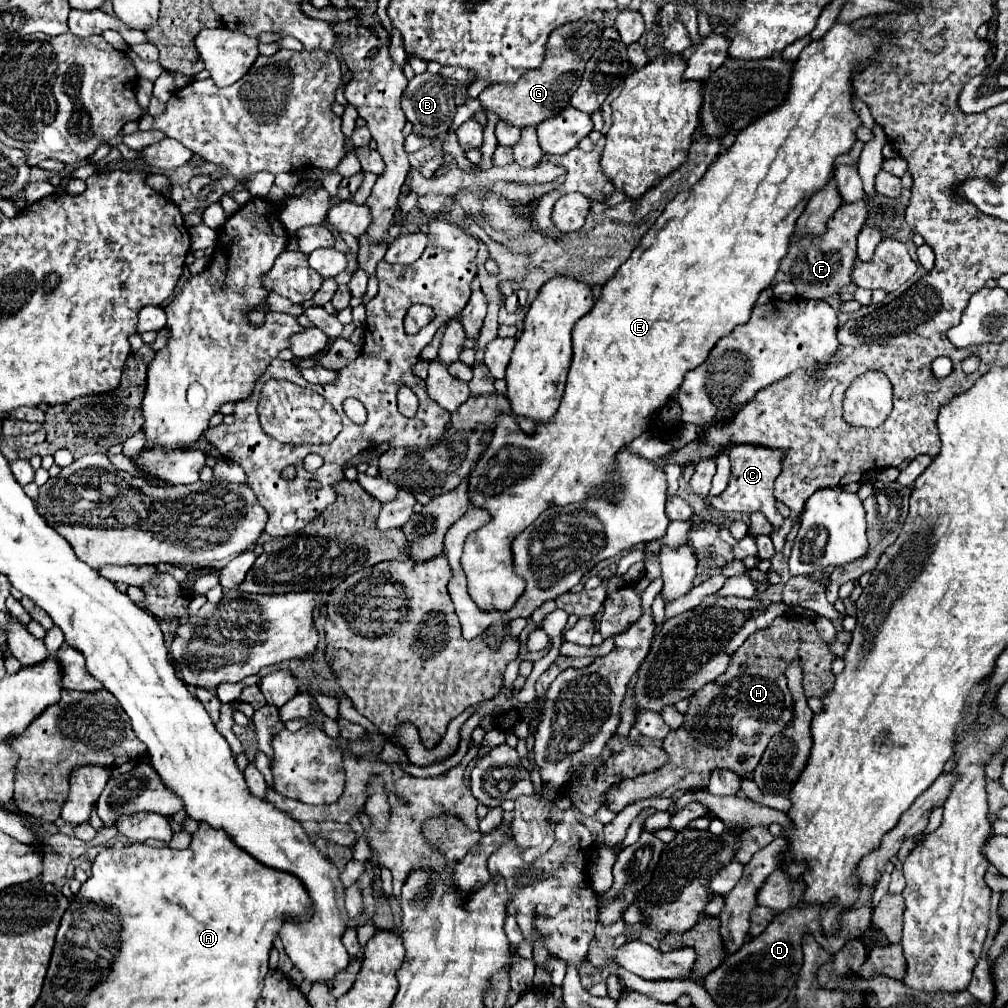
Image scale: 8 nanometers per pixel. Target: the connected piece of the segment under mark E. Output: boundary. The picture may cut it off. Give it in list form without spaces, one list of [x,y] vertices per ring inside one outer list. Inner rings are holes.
[[[836,22],[822,40],[810,42],[802,50],[800,58],[794,62],[794,72],[792,72],[792,80],[790,80],[790,94],[788,94],[786,102],[780,108],[764,114],[762,120],[758,120],[758,122],[750,124],[746,130],[742,130],[736,136],[736,142],[732,144],[732,148],[728,148],[722,156],[718,156],[714,160],[714,164],[708,168],[708,172],[704,174],[702,180],[698,180],[688,192],[676,194],[676,198],[666,206],[666,210],[662,212],[662,216],[648,230],[648,234],[642,238],[640,246],[632,252],[632,256],[602,286],[600,296],[598,296],[596,304],[592,306],[592,310],[584,318],[580,318],[576,322],[576,326],[572,330],[572,342],[574,342],[572,366],[570,366],[568,380],[566,380],[566,392],[562,396],[560,408],[554,414],[554,418],[548,420],[548,422],[538,422],[532,436],[524,434],[520,430],[520,426],[518,426],[516,418],[512,418],[512,416],[500,416],[500,420],[496,420],[494,438],[488,444],[486,452],[478,458],[478,462],[472,468],[470,478],[468,478],[468,498],[470,498],[470,504],[472,504],[472,508],[486,510],[490,514],[490,522],[486,526],[478,528],[476,532],[472,532],[466,538],[464,552],[462,552],[462,558],[460,558],[460,564],[462,564],[466,580],[468,580],[468,594],[470,594],[470,598],[474,600],[474,604],[482,612],[494,612],[494,610],[506,612],[524,594],[526,582],[514,572],[514,566],[512,566],[512,542],[514,542],[514,538],[520,532],[524,532],[550,506],[564,506],[564,504],[572,504],[572,502],[586,502],[588,498],[594,498],[594,496],[600,496],[600,498],[604,498],[604,500],[608,500],[608,502],[614,504],[618,500],[618,492],[620,492],[620,486],[622,486],[618,482],[618,476],[614,474],[616,454],[624,446],[628,446],[634,438],[638,438],[642,432],[646,432],[646,428],[648,428],[648,424],[646,424],[648,416],[652,412],[656,412],[658,408],[662,408],[668,402],[668,398],[674,394],[674,390],[678,390],[680,384],[684,382],[684,374],[690,372],[690,370],[694,370],[696,366],[700,366],[708,358],[710,350],[716,346],[716,342],[720,338],[728,336],[738,324],[744,324],[750,318],[750,312],[752,312],[752,306],[754,306],[758,294],[764,288],[770,286],[770,282],[774,280],[774,274],[776,274],[776,270],[780,266],[780,260],[788,252],[788,240],[794,234],[794,224],[796,224],[798,216],[804,212],[810,196],[816,190],[820,190],[828,182],[828,178],[832,178],[836,156],[848,152],[852,148],[852,142],[856,142],[854,130],[860,126],[860,120],[858,120],[856,112],[852,110],[852,74],[854,74],[854,70],[860,70],[860,66],[864,62],[870,62],[876,56],[878,44],[884,38],[886,36],[882,32],[876,32],[876,30],[856,32],[852,28],[852,24],[840,24],[840,22]]]

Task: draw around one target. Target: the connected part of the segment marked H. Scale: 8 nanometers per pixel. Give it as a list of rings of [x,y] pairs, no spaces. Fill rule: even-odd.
[[[804,616],[774,618],[768,628],[756,630],[746,638],[732,654],[724,674],[692,694],[684,724],[664,738],[668,762],[650,774],[624,780],[622,786],[608,794],[608,808],[620,812],[636,798],[670,798],[676,790],[704,790],[712,768],[728,768],[740,776],[750,774],[760,762],[770,738],[792,720],[794,708],[784,670],[792,660],[800,660],[800,652],[804,652],[804,694],[822,698],[832,688],[834,674],[830,664],[834,654],[820,640],[812,620]]]

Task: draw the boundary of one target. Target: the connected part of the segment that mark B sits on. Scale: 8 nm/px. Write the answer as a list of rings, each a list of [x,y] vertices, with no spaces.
[[[430,72],[416,74],[412,80],[408,80],[408,88],[404,90],[402,110],[416,134],[424,138],[438,138],[450,130],[456,114],[454,86],[448,80],[444,80],[440,74],[430,74]]]

